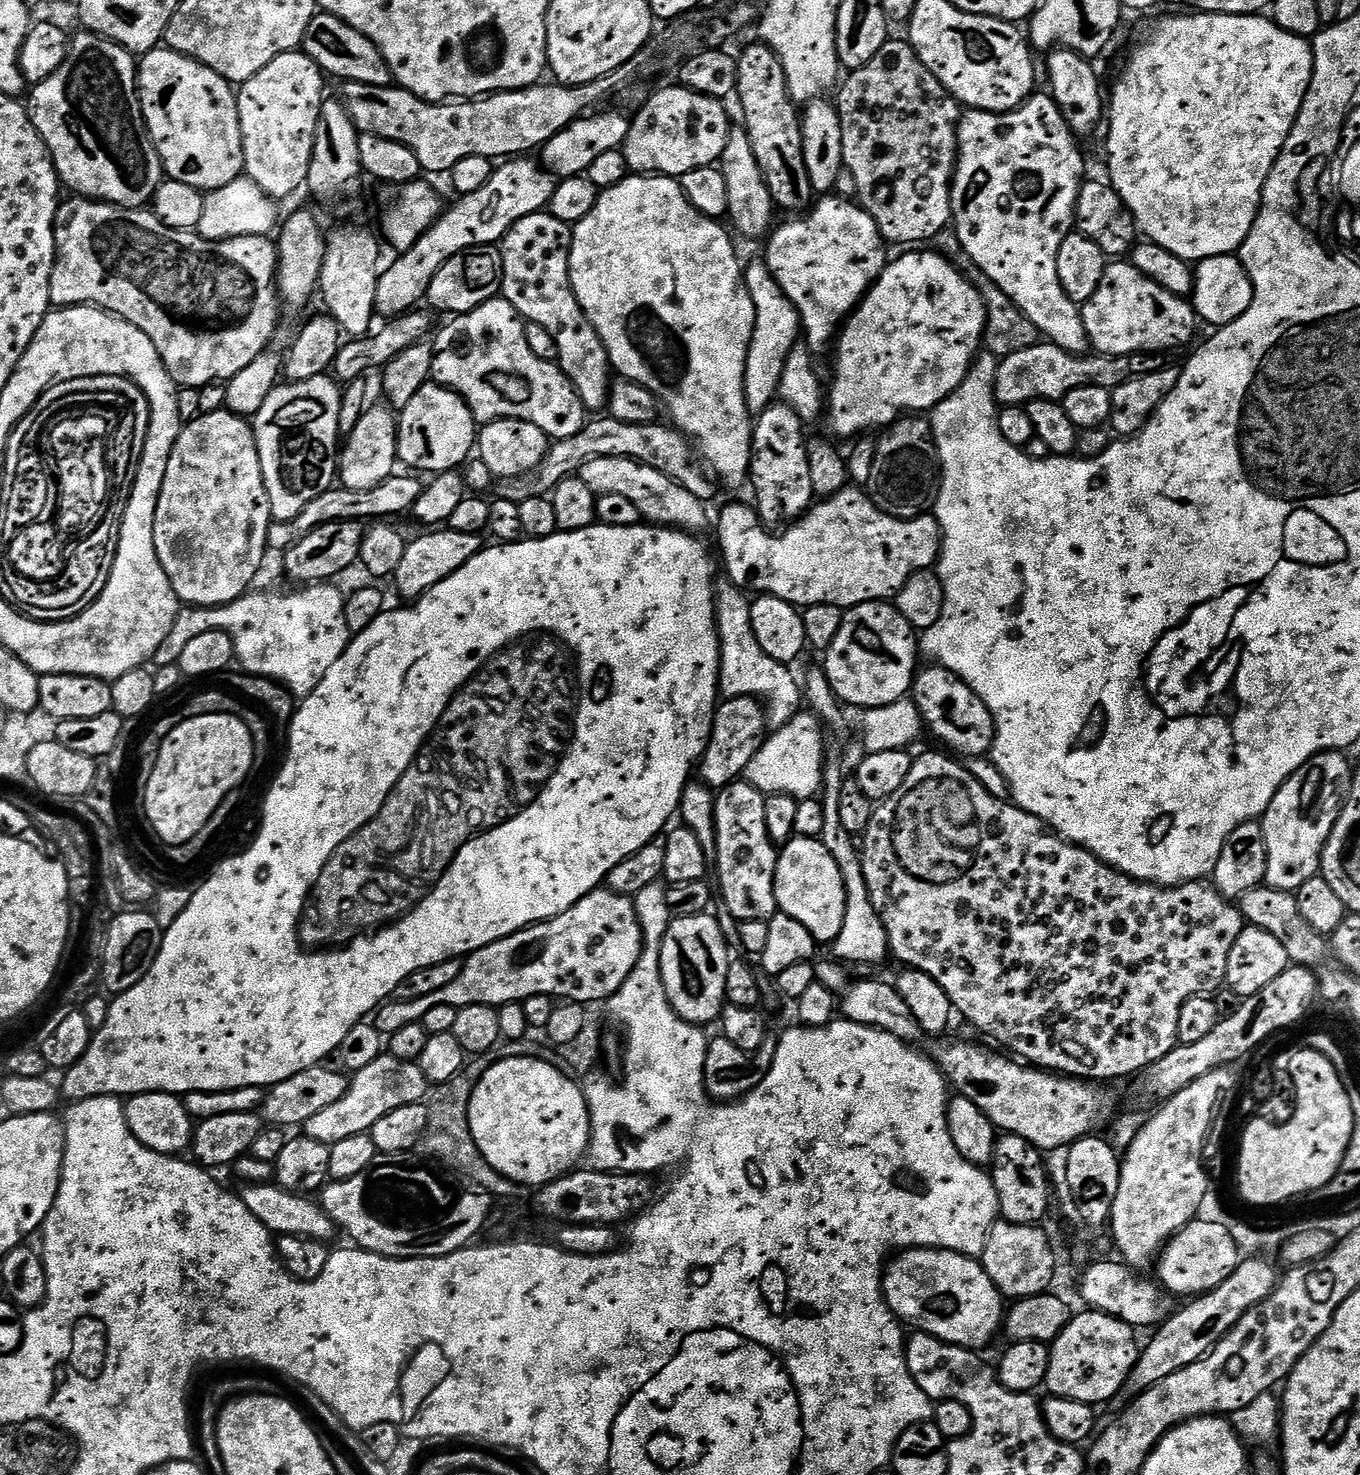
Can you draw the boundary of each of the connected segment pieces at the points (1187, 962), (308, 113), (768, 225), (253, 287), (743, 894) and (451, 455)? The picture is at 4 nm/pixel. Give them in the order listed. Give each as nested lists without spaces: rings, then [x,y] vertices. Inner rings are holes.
[[[936,752],[917,755],[910,774],[906,774],[906,782],[902,782],[890,798],[875,805],[870,826],[862,834],[861,866],[870,902],[886,928],[891,955],[896,955],[901,965],[930,974],[930,978],[938,982],[949,996],[959,1015],[961,1012],[990,1039],[1005,1044],[1009,1053],[1017,1052],[1012,1054],[1041,1070],[1085,1082],[1112,1082],[1108,1080],[1143,1073],[1154,1062],[1166,1058],[1178,1043],[1178,1014],[1182,1014],[1182,1006],[1195,996],[1215,993],[1226,981],[1230,950],[1234,950],[1234,942],[1238,942],[1238,934],[1242,934],[1246,926],[1239,907],[1208,882],[1162,888],[1158,884],[1145,884],[1143,880],[1123,876],[1117,868],[1111,868],[1087,848],[1070,844],[1053,834],[1034,814],[1023,812],[1008,800],[991,796],[986,786],[982,786],[963,763],[955,764],[951,760],[953,757],[948,756],[939,756]]]
[[[302,50],[287,52],[270,66],[262,66],[254,78],[236,92],[242,130],[243,175],[277,202],[305,187],[308,167],[318,130],[320,107],[324,104],[325,73]]]
[[[742,126],[729,127],[726,150],[722,150],[718,167],[722,178],[726,178],[726,194],[730,194],[727,219],[732,220],[731,227],[736,227],[742,235],[749,236],[752,240],[759,236],[767,237],[774,228],[772,195],[766,186],[766,178],[762,178],[762,170],[758,170],[758,158],[754,158],[748,132]]]
[[[87,198],[68,199],[65,199],[56,209],[56,261],[50,278],[50,298],[56,308],[79,308],[81,306],[101,308],[103,312],[111,312],[113,316],[138,326],[138,330],[142,330],[142,334],[146,334],[146,338],[150,338],[150,342],[154,342],[154,350],[158,350],[170,378],[181,389],[199,390],[207,384],[230,381],[234,378],[234,374],[246,370],[246,366],[250,366],[250,362],[254,362],[254,358],[269,351],[271,344],[268,343],[275,338],[276,327],[280,324],[282,301],[276,286],[278,248],[273,241],[271,244],[268,236],[207,240],[205,236],[200,235],[199,231],[183,232],[177,228],[166,226],[151,210],[119,208],[116,204],[106,204]]]
[[[741,778],[715,793],[716,862],[714,876],[720,879],[718,896],[722,905],[737,921],[766,920],[777,915],[776,858],[777,845],[766,830],[765,795]]]
[[[429,382],[410,398],[410,402],[399,413],[398,431],[396,433],[396,455],[399,463],[404,464],[405,469],[420,472],[432,472],[428,474],[439,474],[442,472],[455,472],[473,455],[478,444],[478,421],[469,410],[467,402],[456,392],[443,388],[441,384]]]

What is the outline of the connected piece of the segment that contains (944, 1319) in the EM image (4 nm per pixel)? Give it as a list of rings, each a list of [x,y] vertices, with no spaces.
[[[910,1248],[893,1255],[887,1261],[882,1272],[882,1287],[884,1301],[897,1320],[905,1325],[916,1324],[912,1326],[947,1344],[984,1350],[980,1348],[986,1347],[996,1335],[1001,1335],[1001,1326],[1005,1323],[1006,1300],[994,1282],[990,1282],[990,1274],[986,1274],[979,1259],[964,1256],[961,1252],[945,1252],[943,1248]]]

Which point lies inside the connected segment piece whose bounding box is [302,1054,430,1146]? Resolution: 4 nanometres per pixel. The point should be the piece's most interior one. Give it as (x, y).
(376, 1090)

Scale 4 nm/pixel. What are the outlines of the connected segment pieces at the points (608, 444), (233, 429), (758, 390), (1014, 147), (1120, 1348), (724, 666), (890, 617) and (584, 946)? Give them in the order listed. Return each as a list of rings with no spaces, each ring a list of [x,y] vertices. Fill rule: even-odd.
[[[607,414],[589,419],[584,428],[578,430],[578,434],[555,441],[542,458],[542,462],[534,466],[534,470],[524,476],[516,476],[513,480],[500,480],[498,496],[520,505],[526,502],[526,498],[548,496],[563,480],[575,477],[580,468],[594,458],[630,458],[666,474],[666,478],[678,482],[678,486],[690,490],[690,494],[694,494],[699,500],[711,501],[712,484],[704,477],[705,469],[698,459],[697,449],[683,432],[663,423],[630,426],[630,422],[618,422]],[[600,418],[601,420],[596,420]]]
[[[227,410],[205,412],[197,417],[197,420],[192,420],[189,424],[187,421],[181,427],[178,442],[174,442],[170,466],[166,466],[166,482],[162,482],[162,494],[158,498],[158,510],[154,514],[154,546],[158,550],[158,562],[162,562],[162,570],[166,570],[166,578],[170,578],[170,586],[174,586],[181,605],[193,608],[220,608],[223,604],[234,602],[238,597],[245,595],[255,585],[252,583],[264,564],[264,552],[269,551],[268,526],[273,523],[273,519],[251,423],[245,417],[235,416]]]
[[[763,257],[754,259],[745,267],[745,280],[755,310],[754,334],[747,351],[746,374],[744,375],[744,400],[748,412],[760,415],[777,397],[784,366],[794,345],[799,341],[802,325],[796,307],[773,278]]]
[[[1033,93],[1019,108],[1012,112],[996,113],[967,109],[960,117],[960,125],[956,128],[956,172],[952,175],[952,224],[954,225],[954,235],[962,246],[962,250],[974,261],[976,268],[990,278],[1003,292],[1016,303],[1018,311],[1030,318],[1034,326],[1040,332],[1045,341],[1057,344],[1062,350],[1075,354],[1084,354],[1089,351],[1088,335],[1084,329],[1084,314],[1081,305],[1076,304],[1068,297],[1066,290],[1062,290],[1062,282],[1058,278],[1058,250],[1062,242],[1072,231],[1076,223],[1076,203],[1080,186],[1086,179],[1084,173],[1084,156],[1080,153],[1078,137],[1066,126],[1066,118],[1062,117],[1062,112],[1053,102],[1049,93]]]
[[[1091,1310],[1078,1311],[1068,1321],[1068,1325],[1058,1334],[1056,1340],[1050,1344],[1048,1354],[1048,1373],[1044,1379],[1047,1391],[1054,1396],[1070,1398],[1083,1404],[1101,1406],[1107,1400],[1112,1400],[1127,1385],[1128,1376],[1136,1365],[1138,1355],[1138,1343],[1136,1344],[1137,1329],[1131,1328],[1126,1322],[1122,1322],[1113,1316],[1107,1316],[1104,1312]]]
[[[731,582],[716,586],[716,629],[720,639],[719,695],[724,700],[751,696],[764,705],[766,724],[775,730],[786,726],[802,708],[802,684],[787,664],[779,664],[762,646],[754,634],[754,622],[750,618],[752,600]]]
[[[875,600],[845,611],[842,630],[838,630],[838,638],[834,638],[834,642],[828,647],[822,667],[839,701],[845,705],[853,704],[859,710],[867,710],[890,706],[911,693],[912,681],[918,671],[916,656],[918,657],[918,640],[910,622],[906,622],[906,618],[902,618],[902,614],[891,603]]]
[[[597,890],[554,918],[544,920],[540,924],[532,924],[529,928],[523,928],[522,931],[510,934],[490,946],[482,946],[482,950],[470,953],[461,963],[458,978],[454,978],[450,986],[438,990],[438,994],[430,994],[426,998],[410,1002],[396,1000],[381,1004],[374,1013],[374,1023],[381,1036],[387,1038],[397,1030],[402,1030],[402,1026],[421,1023],[431,1008],[443,1004],[459,1010],[475,1004],[519,1004],[535,996],[561,996],[561,1001],[583,1006],[591,1006],[595,1000],[607,1002],[622,986],[622,982],[630,978],[634,966],[638,966],[643,949],[644,931],[638,922],[633,897]]]

